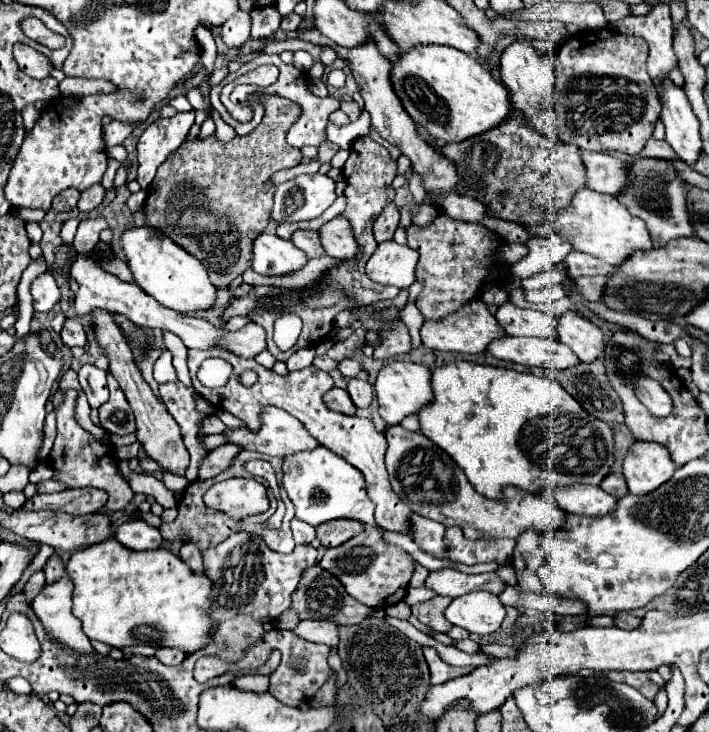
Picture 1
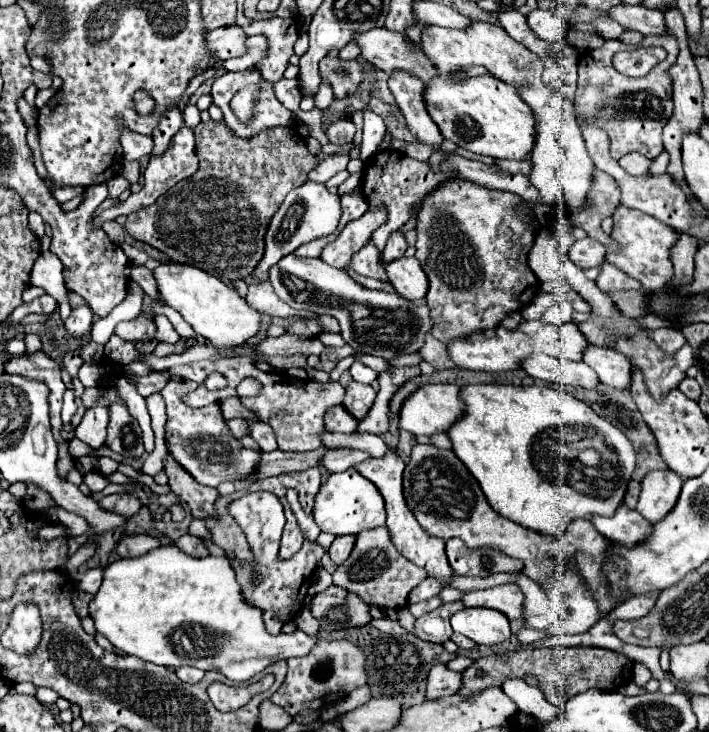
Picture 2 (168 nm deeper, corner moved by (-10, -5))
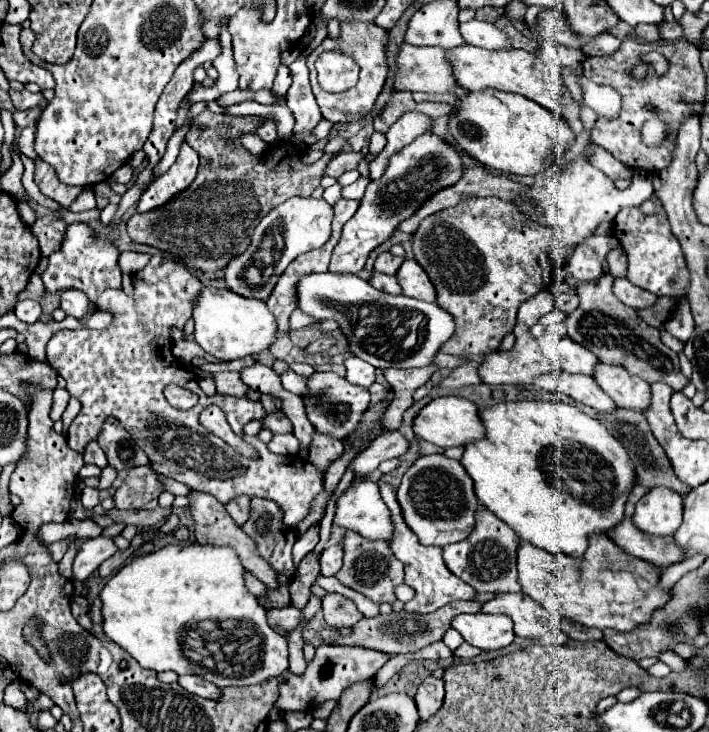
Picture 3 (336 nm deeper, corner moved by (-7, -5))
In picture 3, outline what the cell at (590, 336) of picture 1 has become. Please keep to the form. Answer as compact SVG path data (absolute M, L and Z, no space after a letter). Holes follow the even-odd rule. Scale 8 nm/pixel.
M598 364L594 378L598 386L614 400L616 406L646 412L650 404L650 386L638 376L624 372L624 368Z

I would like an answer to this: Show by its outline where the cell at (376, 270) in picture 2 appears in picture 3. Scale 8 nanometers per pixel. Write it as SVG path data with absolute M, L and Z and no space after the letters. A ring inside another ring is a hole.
M372 272L370 284L376 286L380 292L388 292L388 294L402 294L400 284L396 282L396 276L388 276L388 274L380 274L380 272Z

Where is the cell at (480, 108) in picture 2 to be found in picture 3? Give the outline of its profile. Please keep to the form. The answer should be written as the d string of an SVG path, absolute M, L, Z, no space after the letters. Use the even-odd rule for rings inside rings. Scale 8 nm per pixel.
M498 90L470 92L468 98L462 98L456 114L450 116L448 128L460 148L478 162L516 176L536 176L544 172L548 164L566 154L576 138L564 118L540 108L520 94Z

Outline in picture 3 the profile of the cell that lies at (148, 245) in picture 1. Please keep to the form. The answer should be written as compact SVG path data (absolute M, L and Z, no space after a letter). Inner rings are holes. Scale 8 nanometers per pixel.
M204 286L196 304L194 304L194 322L196 322L196 342L214 358L230 362L244 356L256 356L276 342L278 324L274 314L268 310L266 302L256 298L236 296L228 288Z

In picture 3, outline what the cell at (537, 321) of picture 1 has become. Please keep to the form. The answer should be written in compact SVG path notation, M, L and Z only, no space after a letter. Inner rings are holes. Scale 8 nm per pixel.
M562 338L554 352L550 352L548 356L556 366L564 368L564 372L570 374L586 374L586 376L594 376L594 368L598 364L598 358L588 352L584 346L572 342L570 338Z

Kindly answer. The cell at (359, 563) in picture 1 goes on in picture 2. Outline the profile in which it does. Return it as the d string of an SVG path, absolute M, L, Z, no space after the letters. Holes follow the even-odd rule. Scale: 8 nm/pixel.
M385 526L363 530L357 534L357 542L349 558L337 566L333 574L333 584L341 586L353 594L357 594L367 604L379 604L379 608L385 610L401 610L407 606L409 592L427 578L427 572L419 568L417 564L411 564L405 556L397 552L397 548L391 544L391 536Z

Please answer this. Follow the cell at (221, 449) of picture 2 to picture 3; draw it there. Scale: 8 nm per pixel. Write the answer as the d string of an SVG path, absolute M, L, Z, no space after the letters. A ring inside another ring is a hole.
M156 254L142 270L134 272L132 288L132 294L124 294L124 290L102 292L100 300L94 302L94 310L110 312L114 316L108 328L58 330L46 346L48 364L66 380L66 390L82 402L82 410L68 430L68 446L74 452L84 454L88 442L100 436L104 420L114 416L122 428L132 432L132 440L144 448L154 472L182 482L192 490L206 492L222 504L228 504L238 496L274 500L284 514L284 524L296 526L306 518L310 502L322 490L324 480L308 460L272 454L264 442L242 434L242 424L266 414L260 402L220 394L206 396L204 392L198 392L200 400L194 408L176 410L162 394L164 386L170 382L200 390L194 378L186 380L186 364L182 364L170 348L172 328L184 330L184 324L192 316L192 304L196 302L200 288L204 288L198 276L194 276L184 262L176 262L166 254ZM210 404L224 410L232 432L258 450L258 460L238 456L224 440L202 428L198 416L200 410Z

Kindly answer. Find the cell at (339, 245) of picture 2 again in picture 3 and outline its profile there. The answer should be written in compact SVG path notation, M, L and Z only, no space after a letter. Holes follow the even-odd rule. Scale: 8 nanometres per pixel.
M432 132L418 136L412 144L394 152L382 178L370 180L370 184L366 186L366 194L360 200L358 212L346 222L340 244L332 252L330 272L358 274L364 268L368 254L376 246L390 240L396 228L404 220L408 220L408 216L412 216L412 212L416 212L416 208L420 208L420 204L424 204L424 200L428 200L432 192L440 192L440 188L450 188L452 184L456 184L456 180L460 180L462 174L464 166L460 152Z

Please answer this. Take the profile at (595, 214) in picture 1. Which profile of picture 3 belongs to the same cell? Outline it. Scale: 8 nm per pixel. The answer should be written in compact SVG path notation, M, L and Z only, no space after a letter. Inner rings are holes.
M622 208L616 216L612 234L620 240L626 256L628 256L628 280L656 296L678 298L688 292L688 266L684 260L684 252L680 252L680 242L672 236L668 218L664 216L664 208L654 214L644 214L640 208Z

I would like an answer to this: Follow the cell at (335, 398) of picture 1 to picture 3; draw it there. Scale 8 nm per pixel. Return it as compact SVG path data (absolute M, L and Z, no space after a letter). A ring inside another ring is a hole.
M314 432L314 440L310 446L310 456L308 462L320 468L320 472L326 474L328 466L342 454L344 446L340 440L332 440L330 436L324 436L320 432Z

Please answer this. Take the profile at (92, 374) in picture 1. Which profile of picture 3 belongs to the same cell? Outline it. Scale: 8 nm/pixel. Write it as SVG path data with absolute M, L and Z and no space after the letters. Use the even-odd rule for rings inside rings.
M90 442L90 444L86 446L86 452L84 452L84 462L86 462L86 464L94 464L94 466L98 466L98 468L102 468L102 470L108 466L104 452L100 452L98 442Z

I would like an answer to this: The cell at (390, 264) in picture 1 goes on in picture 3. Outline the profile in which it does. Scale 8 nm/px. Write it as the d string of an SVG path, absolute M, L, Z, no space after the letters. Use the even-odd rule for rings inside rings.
M404 260L396 278L398 284L404 288L404 296L424 302L436 302L436 288L416 260Z

